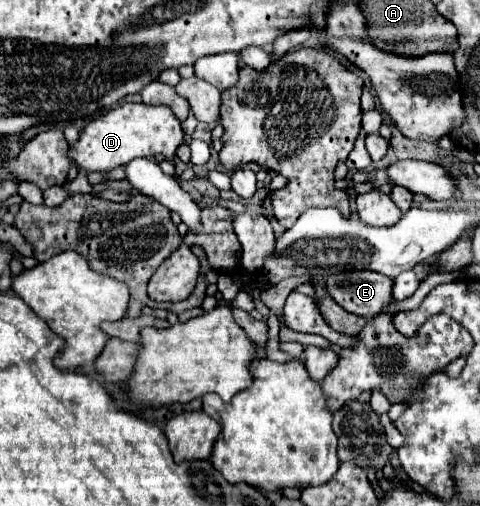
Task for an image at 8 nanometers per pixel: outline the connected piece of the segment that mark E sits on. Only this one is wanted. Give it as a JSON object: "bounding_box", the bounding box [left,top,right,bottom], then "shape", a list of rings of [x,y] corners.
{"bounding_box":[327,270,393,318],"shape":[[[343,270],[327,278],[327,292],[345,310],[373,318],[393,296],[393,280],[371,270]]]}

